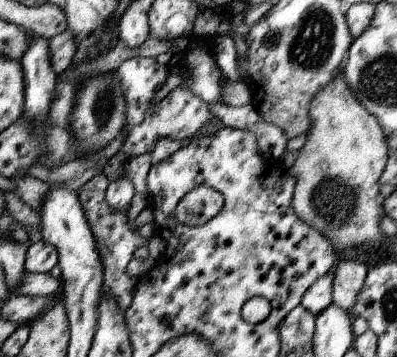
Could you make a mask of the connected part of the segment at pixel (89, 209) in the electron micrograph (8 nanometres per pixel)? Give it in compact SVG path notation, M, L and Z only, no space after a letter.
M94 176L88 180L78 191L79 202L83 206L85 216L91 227L95 244L98 247L100 258L102 258L103 270L103 290L111 295L120 306L122 311L126 311L130 306L133 296L136 294L136 278L128 276L127 265L133 258L134 252L138 247L147 246L148 241L144 241L138 233L130 228L128 220L128 208L122 211L114 211L106 203L103 196L104 181L100 176Z

